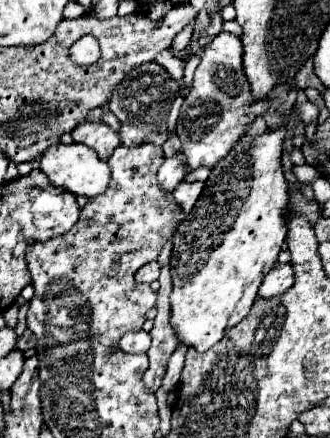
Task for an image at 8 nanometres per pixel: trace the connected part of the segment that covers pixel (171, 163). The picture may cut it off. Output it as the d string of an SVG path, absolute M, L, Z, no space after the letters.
M173 156L173 158L167 158L167 160L163 162L163 166L159 168L157 180L159 180L159 184L161 184L167 192L173 192L175 186L187 176L187 172L189 172L189 170L185 168L185 164Z

